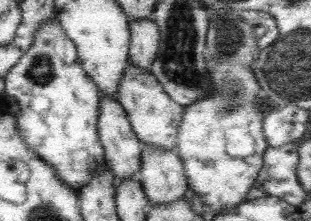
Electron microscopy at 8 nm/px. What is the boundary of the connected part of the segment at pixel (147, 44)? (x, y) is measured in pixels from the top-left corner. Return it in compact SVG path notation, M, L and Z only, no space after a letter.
M132 18L129 21L129 62L149 71L156 58L159 41L158 27L149 18Z

